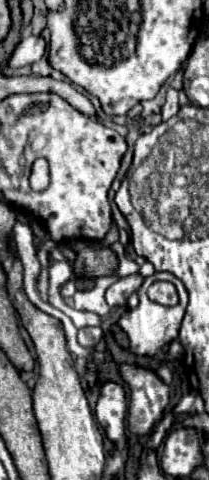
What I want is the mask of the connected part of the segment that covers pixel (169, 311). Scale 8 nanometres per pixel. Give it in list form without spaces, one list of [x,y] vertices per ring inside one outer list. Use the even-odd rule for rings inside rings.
[[[155,272],[153,276],[145,278],[143,286],[139,288],[139,304],[137,304],[137,308],[127,310],[119,318],[119,326],[123,328],[123,332],[129,338],[129,352],[133,352],[137,356],[155,356],[163,346],[173,342],[177,338],[177,334],[179,334],[179,326],[181,326],[181,320],[185,316],[185,306],[187,306],[187,290],[185,290],[183,282],[177,276],[173,276],[171,272]],[[157,280],[167,280],[167,282],[175,284],[175,288],[179,292],[179,304],[177,306],[161,306],[161,304],[151,302],[147,298],[147,288]]]

